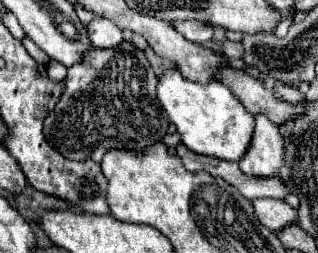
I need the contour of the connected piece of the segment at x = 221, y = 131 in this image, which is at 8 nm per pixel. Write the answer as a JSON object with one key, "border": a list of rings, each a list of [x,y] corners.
{"border":[[[171,69],[171,71],[165,71],[163,77],[159,77],[157,95],[159,95],[159,101],[161,101],[163,109],[169,115],[169,121],[177,125],[177,131],[181,133],[181,143],[183,145],[187,145],[189,149],[193,149],[199,155],[217,157],[217,159],[223,159],[223,161],[241,161],[243,159],[243,155],[247,153],[247,149],[251,145],[255,117],[243,107],[243,103],[225,85],[221,85],[217,81],[213,81],[209,85],[193,83],[193,81],[187,81],[179,73],[179,69]]]}

